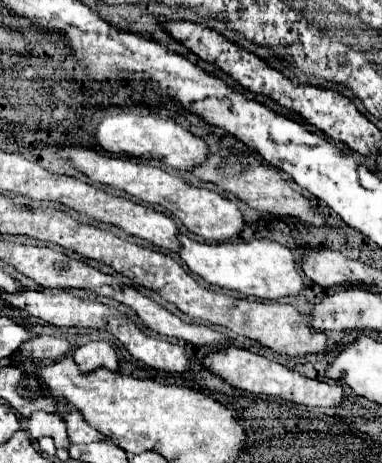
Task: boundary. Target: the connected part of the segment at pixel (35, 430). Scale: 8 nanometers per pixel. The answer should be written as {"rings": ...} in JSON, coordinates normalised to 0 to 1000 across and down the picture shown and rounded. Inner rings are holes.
{"rings":[[[89,888],[68,905],[68,922],[73,922],[73,935],[89,948],[105,948],[105,944],[131,940],[147,952],[147,965],[183,965],[183,957],[178,961],[162,957],[162,952],[173,952],[173,918],[168,918],[162,901],[147,896],[147,892]]]}

